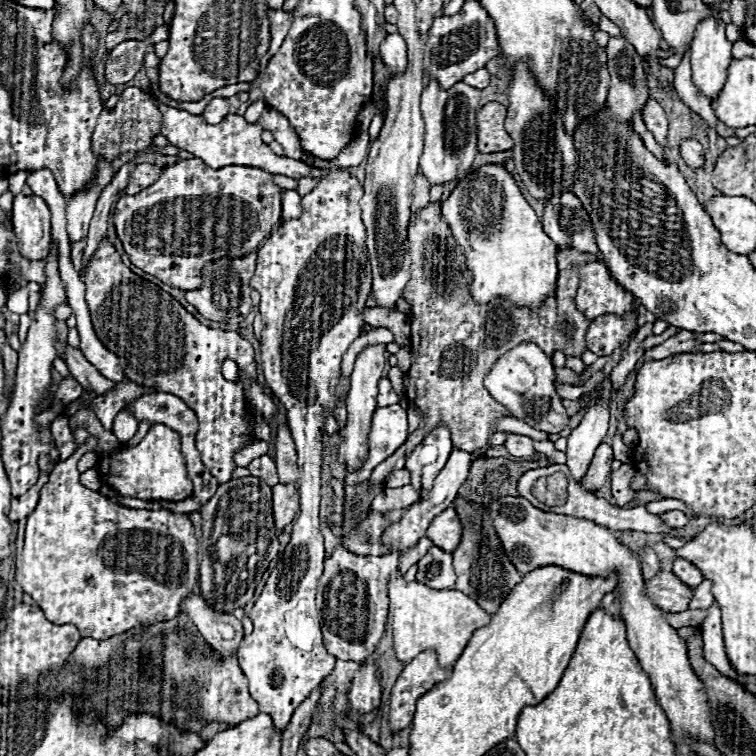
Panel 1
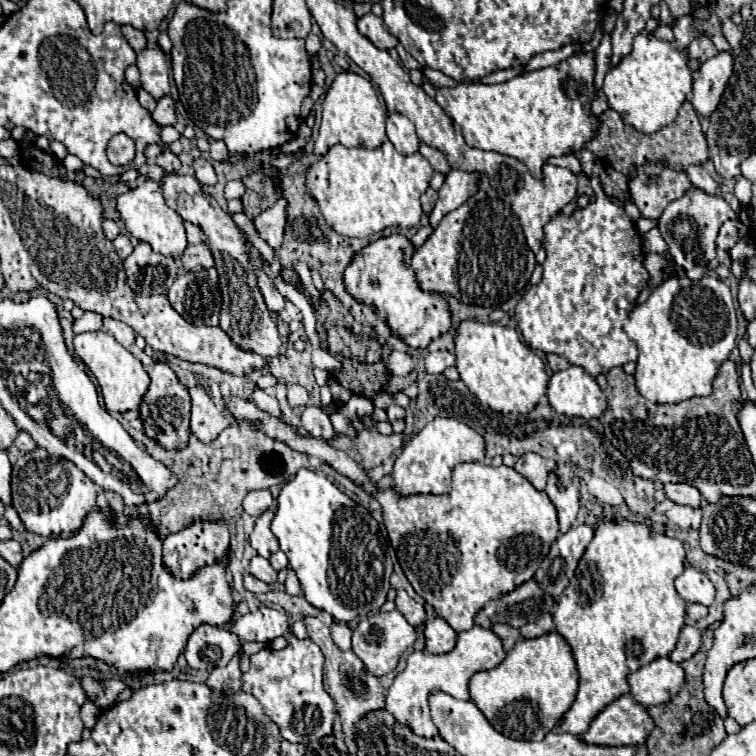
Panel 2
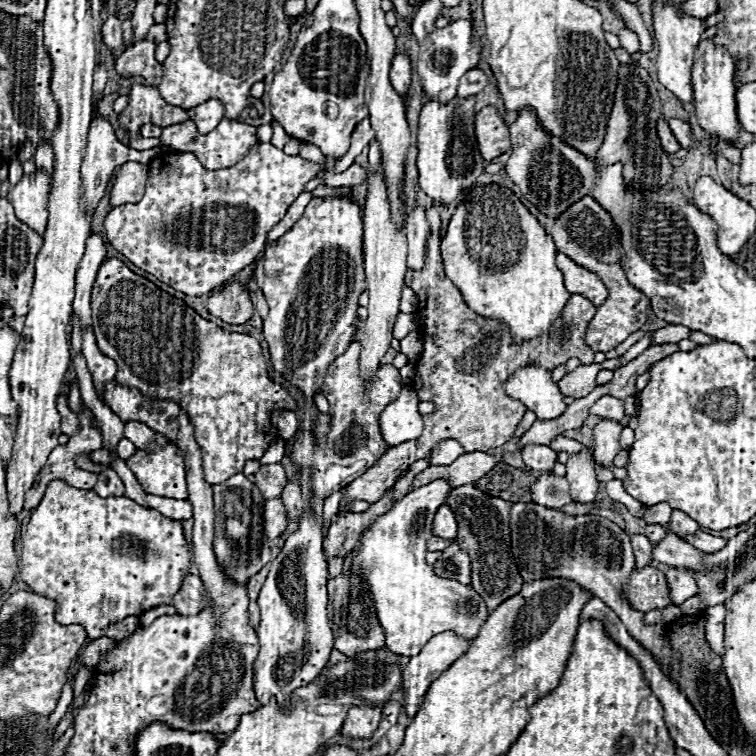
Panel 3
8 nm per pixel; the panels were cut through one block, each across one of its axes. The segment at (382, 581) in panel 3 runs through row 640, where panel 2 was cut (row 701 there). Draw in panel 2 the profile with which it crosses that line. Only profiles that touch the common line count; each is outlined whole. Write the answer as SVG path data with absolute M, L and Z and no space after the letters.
M474 624L470 630L458 634L456 648L446 654L436 656L430 652L412 652L408 656L406 668L394 678L388 690L386 708L396 716L396 720L400 720L402 724L408 724L414 732L420 732L420 736L436 736L436 728L432 728L432 720L428 712L428 692L432 692L432 688L440 688L450 696L456 696L460 700L470 700L468 680L472 678L472 674L480 670L496 668L504 658L506 658L506 652L502 646L502 638L488 628Z

